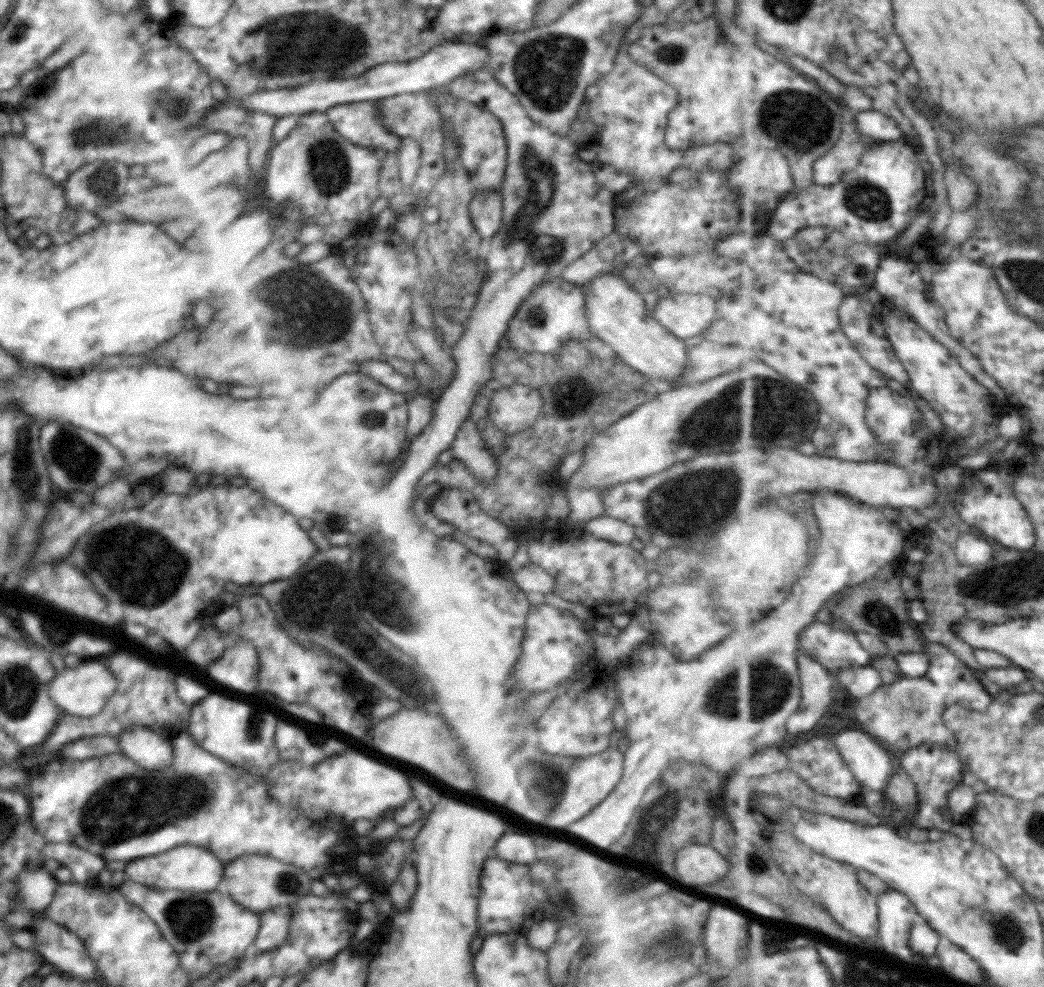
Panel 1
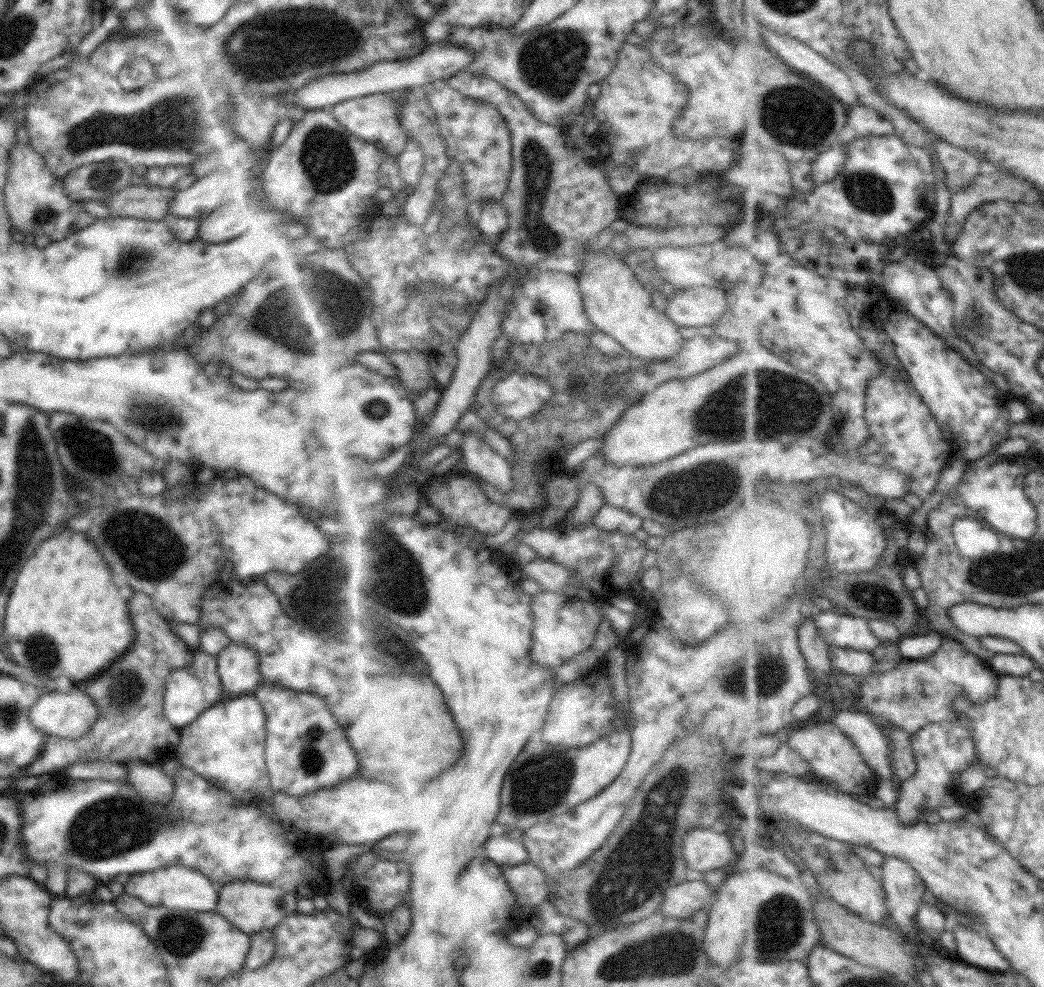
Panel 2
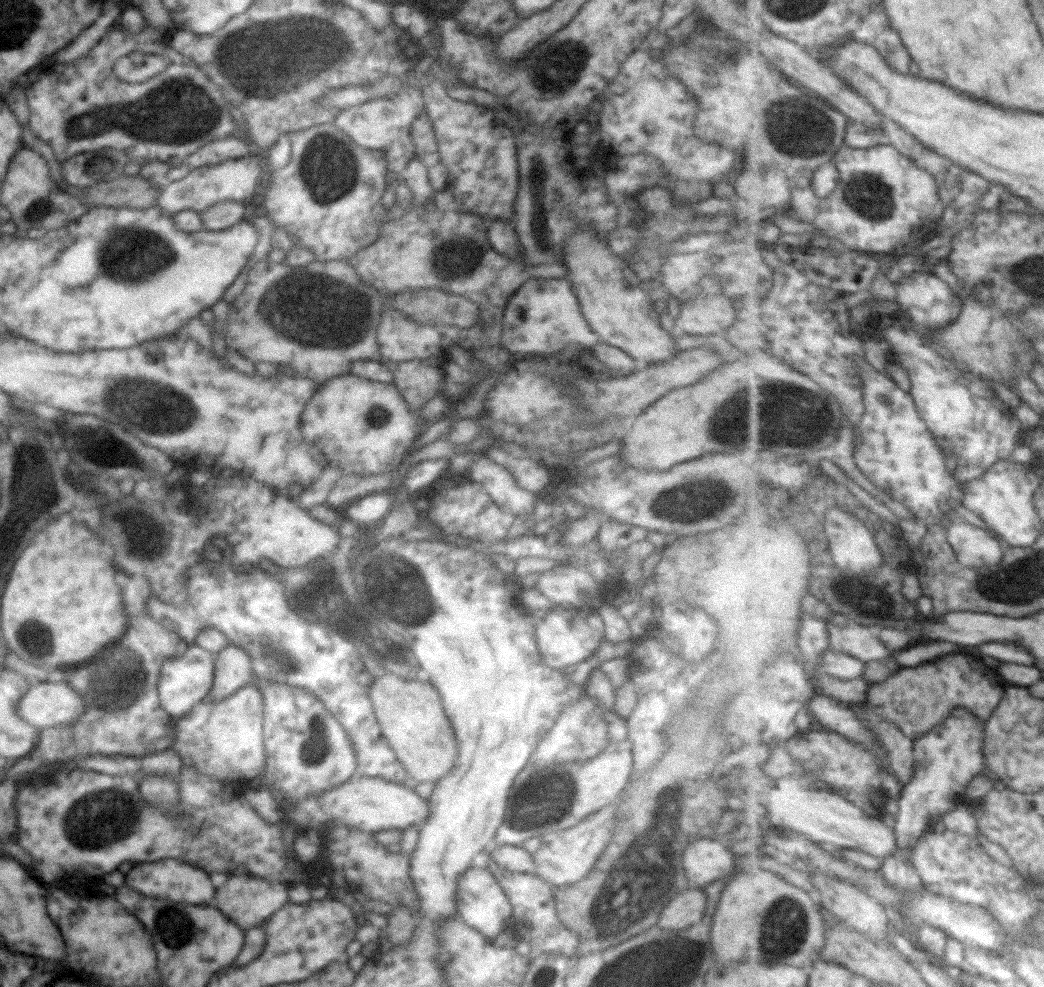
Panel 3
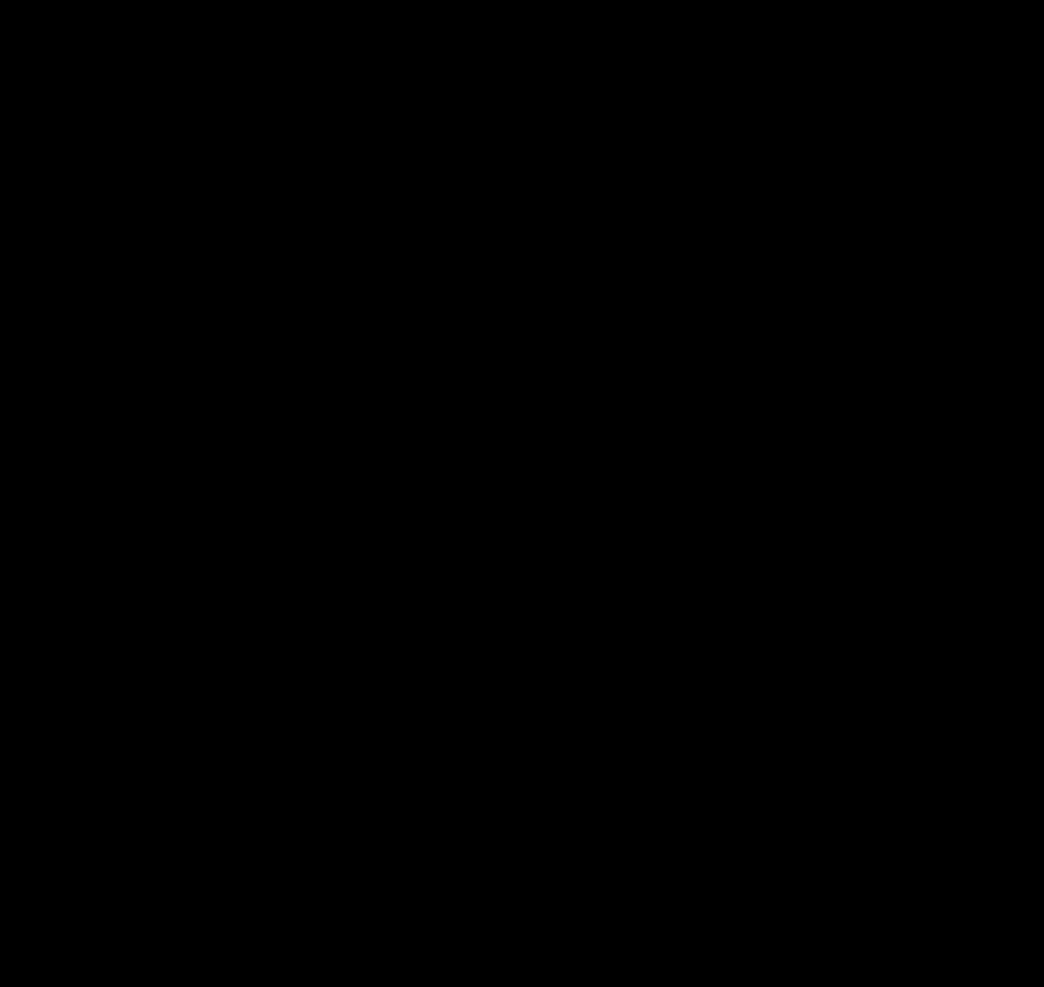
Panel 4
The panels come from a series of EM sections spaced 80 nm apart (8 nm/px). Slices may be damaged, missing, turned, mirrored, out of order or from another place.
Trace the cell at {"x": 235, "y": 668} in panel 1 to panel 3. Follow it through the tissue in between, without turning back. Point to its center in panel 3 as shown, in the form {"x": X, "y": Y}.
{"x": 232, "y": 669}

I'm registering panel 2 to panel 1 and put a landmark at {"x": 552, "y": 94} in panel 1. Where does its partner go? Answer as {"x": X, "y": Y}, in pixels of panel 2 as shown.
{"x": 554, "y": 89}

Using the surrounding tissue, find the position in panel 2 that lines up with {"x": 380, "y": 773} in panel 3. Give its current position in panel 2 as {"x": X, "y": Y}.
{"x": 386, "y": 781}

